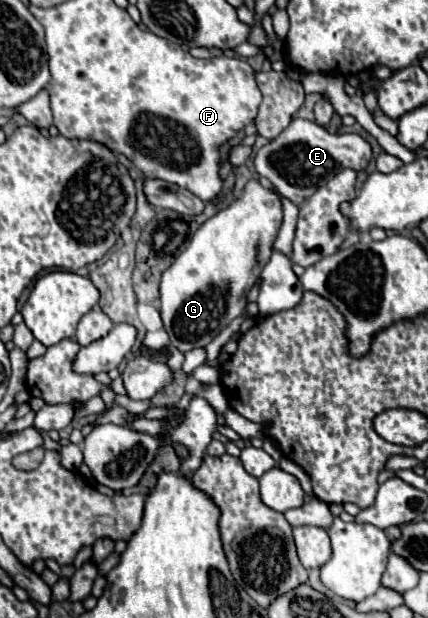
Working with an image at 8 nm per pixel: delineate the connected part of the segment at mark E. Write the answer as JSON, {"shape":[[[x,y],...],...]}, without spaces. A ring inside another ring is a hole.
{"shape":[[[292,119],[290,125],[270,143],[260,147],[254,155],[254,167],[260,177],[266,177],[282,197],[290,199],[294,205],[302,205],[318,187],[326,185],[328,179],[340,169],[366,169],[372,157],[370,145],[354,133],[328,133],[324,127],[306,121]]]}

